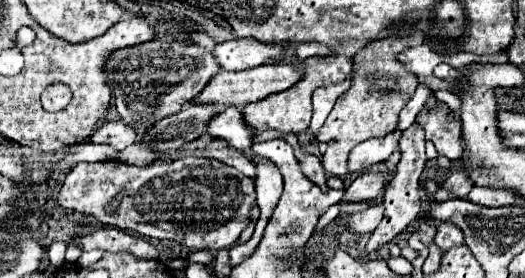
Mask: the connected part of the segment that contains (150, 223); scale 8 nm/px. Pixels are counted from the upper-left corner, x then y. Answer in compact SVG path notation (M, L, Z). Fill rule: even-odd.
M202 135L194 141L186 141L178 151L176 159L166 161L158 159L150 165L138 167L132 163L122 163L122 161L96 161L96 163L78 163L64 179L60 193L58 193L58 203L66 209L74 209L78 213L86 213L96 217L102 225L112 225L120 227L144 237L152 239L170 239L180 245L186 245L188 249L194 251L218 251L218 249L228 249L236 243L238 235L242 229L248 227L250 223L250 209L256 203L256 185L254 179L242 175L238 169L218 161L218 159L208 159L208 157L198 157L196 151L204 151L212 143L210 135ZM120 187L126 187L126 197L122 197L122 203L114 215L106 213L106 203L112 201L112 197L118 193Z

